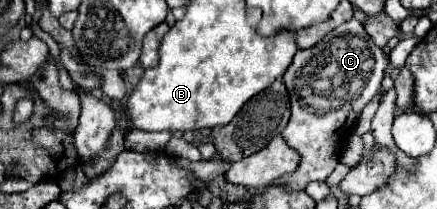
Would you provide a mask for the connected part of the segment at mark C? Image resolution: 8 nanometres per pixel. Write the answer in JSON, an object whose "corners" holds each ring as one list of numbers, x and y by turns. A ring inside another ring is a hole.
{"corners":[[358,19,346,21,312,49,294,55,290,67,282,75,292,105,292,115,282,137,294,151,298,151,300,163,294,173,278,177,272,185,284,187,286,191,302,191,310,181,324,181,334,171,340,163,342,145,352,133,358,115,380,91,386,65,386,53,374,45],[340,83,354,87,354,97,320,97,320,91,334,89,334,85]]}

